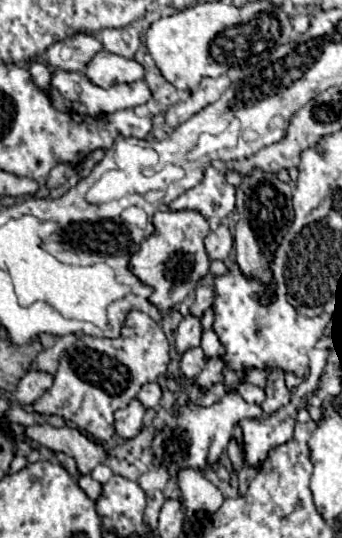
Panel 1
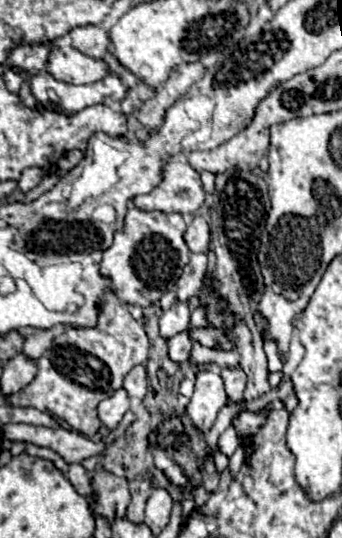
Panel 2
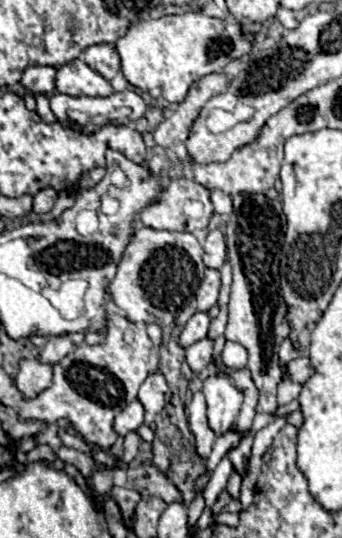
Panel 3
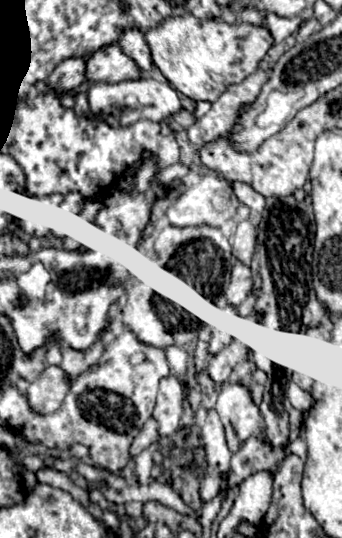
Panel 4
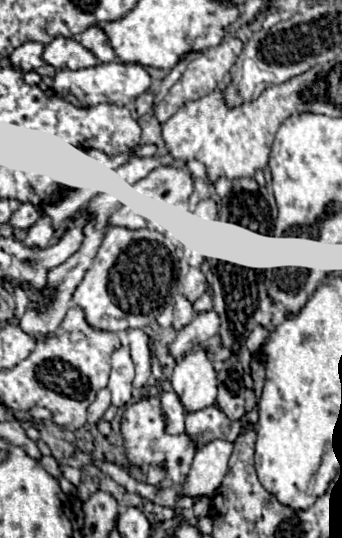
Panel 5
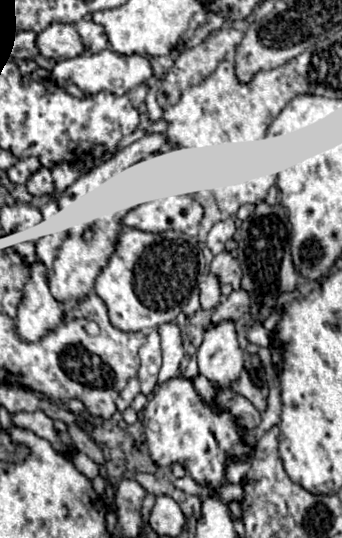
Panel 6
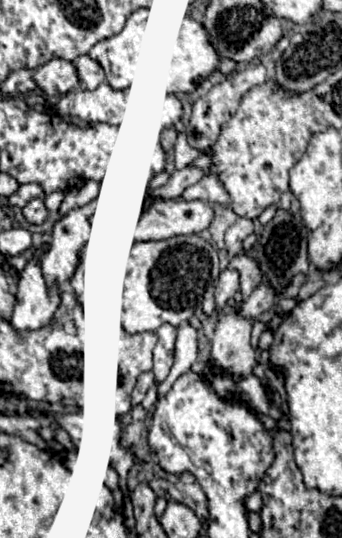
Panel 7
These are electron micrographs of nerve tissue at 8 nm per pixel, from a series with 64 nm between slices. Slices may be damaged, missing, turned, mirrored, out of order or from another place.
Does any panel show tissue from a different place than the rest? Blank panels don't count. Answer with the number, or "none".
none

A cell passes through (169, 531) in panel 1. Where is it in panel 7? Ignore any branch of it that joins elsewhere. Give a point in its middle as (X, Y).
(181, 526)

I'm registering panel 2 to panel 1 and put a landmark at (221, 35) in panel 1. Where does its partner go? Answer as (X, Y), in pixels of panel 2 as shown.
(191, 27)

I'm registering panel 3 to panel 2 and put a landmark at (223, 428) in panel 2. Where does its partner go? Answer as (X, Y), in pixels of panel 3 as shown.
(238, 444)

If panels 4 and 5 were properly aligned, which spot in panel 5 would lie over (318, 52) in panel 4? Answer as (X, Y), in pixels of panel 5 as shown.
(287, 39)

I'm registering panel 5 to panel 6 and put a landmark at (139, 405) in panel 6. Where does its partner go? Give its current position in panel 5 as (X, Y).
(108, 412)

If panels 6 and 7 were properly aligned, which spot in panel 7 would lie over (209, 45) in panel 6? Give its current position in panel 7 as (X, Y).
(235, 84)

